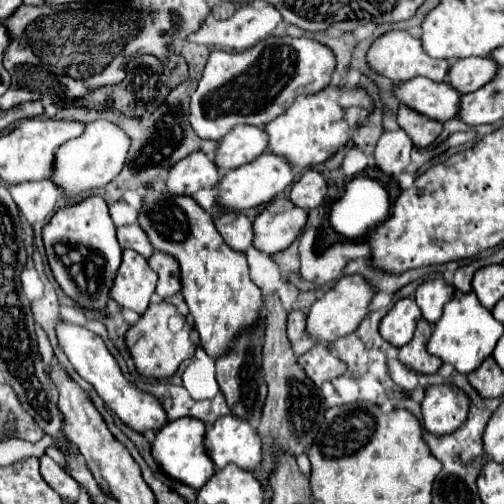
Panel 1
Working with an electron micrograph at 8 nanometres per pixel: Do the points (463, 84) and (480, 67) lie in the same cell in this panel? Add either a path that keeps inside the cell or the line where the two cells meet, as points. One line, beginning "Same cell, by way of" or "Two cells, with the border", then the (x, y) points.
Same cell, by way of (464, 72)

